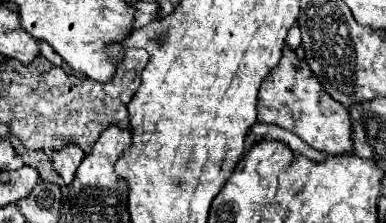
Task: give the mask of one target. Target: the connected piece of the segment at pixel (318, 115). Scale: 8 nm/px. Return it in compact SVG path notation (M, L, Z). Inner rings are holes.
M284 45L282 49L282 65L276 65L260 85L258 121L274 123L286 131L292 131L310 147L326 151L330 155L352 151L348 111L322 89L318 77L310 71L306 59L298 59L290 45Z

